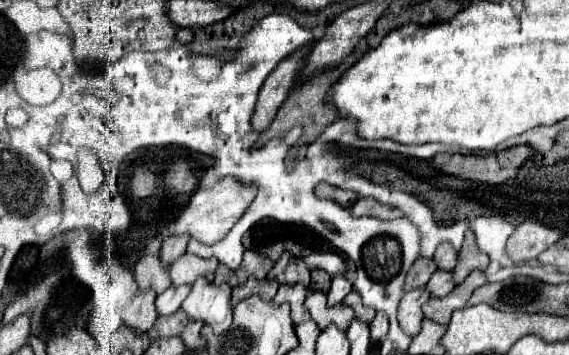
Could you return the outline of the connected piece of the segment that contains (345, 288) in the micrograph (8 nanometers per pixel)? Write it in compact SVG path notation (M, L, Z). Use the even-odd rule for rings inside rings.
M336 273L332 277L332 285L328 289L328 305L338 305L352 291L352 281L344 273Z

